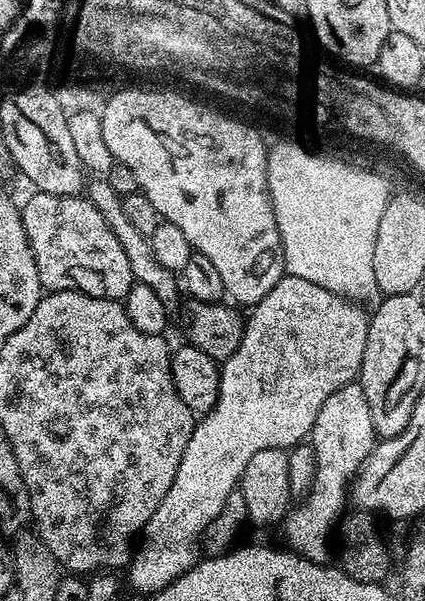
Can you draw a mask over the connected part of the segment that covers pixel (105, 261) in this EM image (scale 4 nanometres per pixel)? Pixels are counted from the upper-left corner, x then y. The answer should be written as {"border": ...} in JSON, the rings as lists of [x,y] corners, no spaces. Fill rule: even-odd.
{"border":[[[37,190],[31,193],[20,211],[24,234],[32,246],[43,289],[60,292],[71,287],[70,272],[74,276],[94,272],[95,278],[102,283],[101,291],[107,297],[125,298],[135,283],[132,266],[124,255],[124,246],[120,246],[100,210],[96,210],[89,199],[82,197],[81,200],[78,194],[57,196]]]}

